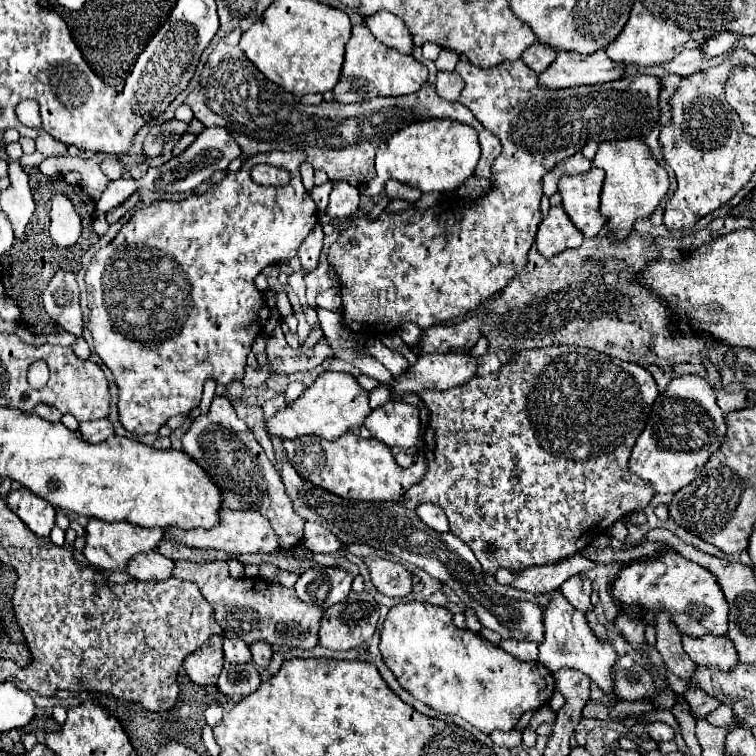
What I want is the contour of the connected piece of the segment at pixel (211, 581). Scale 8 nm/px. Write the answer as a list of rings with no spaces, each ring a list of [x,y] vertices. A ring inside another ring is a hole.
[[[190,560],[176,562],[174,578],[190,580],[198,584],[204,598],[208,598],[210,606],[214,608],[216,620],[224,630],[226,638],[240,638],[248,644],[264,640],[272,646],[280,648],[302,648],[312,650],[318,646],[318,628],[324,616],[320,606],[304,604],[292,588],[284,588],[266,580],[256,578],[238,578],[234,580],[228,572],[226,562],[204,562],[196,564]]]

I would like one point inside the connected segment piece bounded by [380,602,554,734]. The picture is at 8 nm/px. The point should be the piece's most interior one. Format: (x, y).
(455, 671)

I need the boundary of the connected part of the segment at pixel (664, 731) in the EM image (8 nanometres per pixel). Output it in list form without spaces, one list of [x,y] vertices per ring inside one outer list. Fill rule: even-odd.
[[[652,722],[646,732],[650,734],[650,738],[654,738],[656,742],[662,742],[662,740],[674,740],[674,730],[664,724],[664,722]]]

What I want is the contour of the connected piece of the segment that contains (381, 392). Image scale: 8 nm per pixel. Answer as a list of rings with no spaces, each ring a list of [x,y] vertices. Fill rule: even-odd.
[[[382,384],[380,388],[376,388],[374,392],[370,392],[370,406],[372,408],[378,408],[378,406],[382,406],[382,404],[386,404],[388,402],[388,386],[386,384]]]

